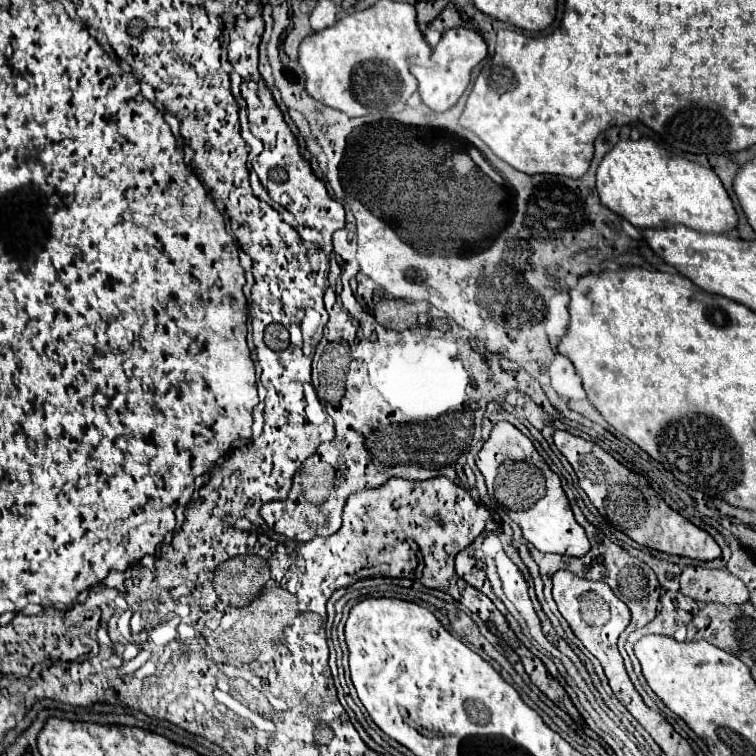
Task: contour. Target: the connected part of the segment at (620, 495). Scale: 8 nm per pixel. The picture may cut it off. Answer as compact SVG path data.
M556 432L554 442L558 450L568 458L572 464L580 488L586 492L590 502L598 508L598 512L608 518L620 532L636 540L638 544L664 552L664 554L676 554L686 556L692 560L716 560L722 550L716 544L716 540L702 528L694 526L690 520L674 512L648 484L646 478L638 476L636 472L624 468L616 458L612 458L608 452L604 452L600 446L572 436L568 432Z

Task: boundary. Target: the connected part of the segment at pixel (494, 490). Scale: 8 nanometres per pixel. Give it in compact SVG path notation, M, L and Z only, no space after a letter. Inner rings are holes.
M498 422L478 452L476 466L486 480L488 494L508 508L508 516L522 528L524 538L540 552L578 558L590 550L584 528L574 520L568 498L560 486L560 478L550 470L530 438L526 438L516 426L510 422Z

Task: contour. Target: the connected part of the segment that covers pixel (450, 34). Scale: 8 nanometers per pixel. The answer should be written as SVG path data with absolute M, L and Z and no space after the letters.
M452 28L444 32L440 44L434 48L432 58L426 66L412 66L410 72L418 80L418 92L422 96L422 102L432 108L434 112L446 112L450 110L458 98L464 94L464 90L470 84L470 74L474 66L478 66L488 56L488 48L484 38L468 28Z

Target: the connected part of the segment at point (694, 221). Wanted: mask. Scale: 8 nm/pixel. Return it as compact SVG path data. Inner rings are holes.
M652 138L620 140L598 166L596 190L606 208L640 230L684 224L698 232L726 234L738 224L734 204L720 178L696 162L672 156Z

